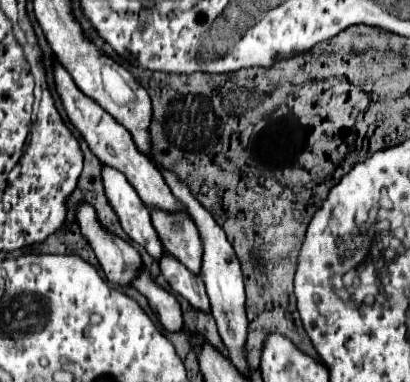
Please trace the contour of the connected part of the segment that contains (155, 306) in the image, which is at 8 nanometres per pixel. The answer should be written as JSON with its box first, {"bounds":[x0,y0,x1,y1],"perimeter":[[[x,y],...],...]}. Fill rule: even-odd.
{"bounds":[134,267,184,331],"perimeter":[[[146,267],[140,269],[140,277],[136,279],[134,285],[140,293],[144,293],[148,297],[154,315],[160,319],[160,323],[166,331],[182,331],[184,319],[182,319],[182,311],[180,311],[176,297],[172,293],[164,291],[162,287],[158,287],[150,279],[150,273]]]}

